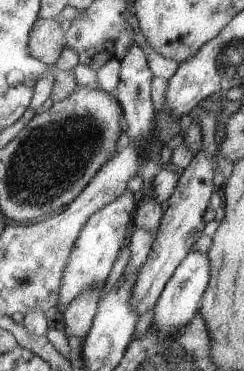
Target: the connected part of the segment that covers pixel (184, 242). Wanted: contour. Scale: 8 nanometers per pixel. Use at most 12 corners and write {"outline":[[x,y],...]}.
{"outline":[[205,150],[182,172],[133,306],[155,308],[203,236],[216,158]]}

